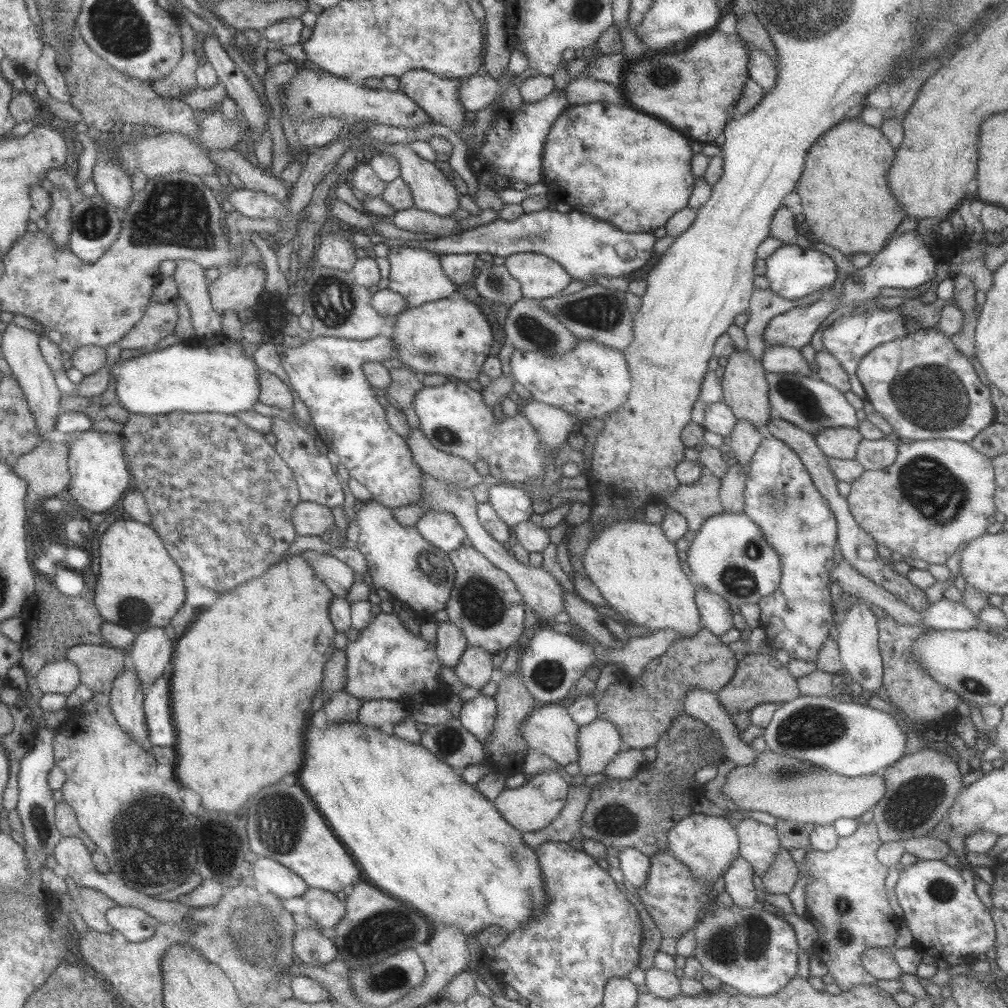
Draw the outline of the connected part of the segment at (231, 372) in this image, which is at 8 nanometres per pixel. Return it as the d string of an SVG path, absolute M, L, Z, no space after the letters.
M227 339L215 347L194 346L190 343L180 342L131 359L120 359L111 364L109 372L109 378L116 382L116 401L129 413L148 416L168 415L174 411L193 412L194 414L216 412L234 415L238 411L253 410L253 404L258 402L258 396L260 396L257 381L258 366L253 356L246 357L242 353L241 346L244 342Z

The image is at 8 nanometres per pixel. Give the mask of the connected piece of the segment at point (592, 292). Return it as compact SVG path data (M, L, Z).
M601 285L585 286L569 295L552 296L538 300L544 308L557 318L578 339L592 339L618 350L626 350L634 338L634 314L626 303L625 291L610 289Z

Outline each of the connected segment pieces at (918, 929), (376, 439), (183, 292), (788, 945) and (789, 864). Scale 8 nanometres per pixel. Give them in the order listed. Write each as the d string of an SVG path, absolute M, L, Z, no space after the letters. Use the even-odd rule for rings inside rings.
M917 860L915 863L900 869L900 879L895 886L896 898L903 910L902 918L910 929L913 947L927 953L936 961L944 960L951 965L973 963L979 954L984 954L995 945L996 931L991 911L986 907L974 887L967 891L956 890L962 887L963 878L955 867L947 865L944 860Z
M320 336L312 340L303 340L298 348L279 347L281 364L290 378L292 388L297 392L298 399L309 410L313 431L319 434L324 444L339 456L339 462L348 469L349 476L364 484L373 494L373 499L390 508L415 504L421 500L423 471L414 462L412 453L407 447L405 438L392 430L385 419L385 408L380 405L376 395L362 372L365 362L393 364L395 354L394 339L391 337L374 336L368 340L348 340L337 336Z
M188 260L176 261L173 279L178 294L191 310L196 335L212 338L222 330L223 315L213 309L209 295L210 280L204 275L204 268Z
M721 904L710 907L701 916L693 930L696 937L696 950L693 954L706 973L719 978L723 986L729 984L740 993L748 996L768 996L784 988L798 974L798 939L788 921L770 911L760 909L760 905L740 908L734 904L724 907Z
M781 847L773 866L768 868L768 873L762 875L761 878L765 890L769 893L788 895L800 878L800 870L790 856L789 850Z

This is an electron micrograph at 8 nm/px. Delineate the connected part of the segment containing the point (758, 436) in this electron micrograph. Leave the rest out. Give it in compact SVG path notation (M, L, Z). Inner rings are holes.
M738 419L731 432L731 451L737 456L737 462L750 462L759 444L765 439L766 432L752 421Z

